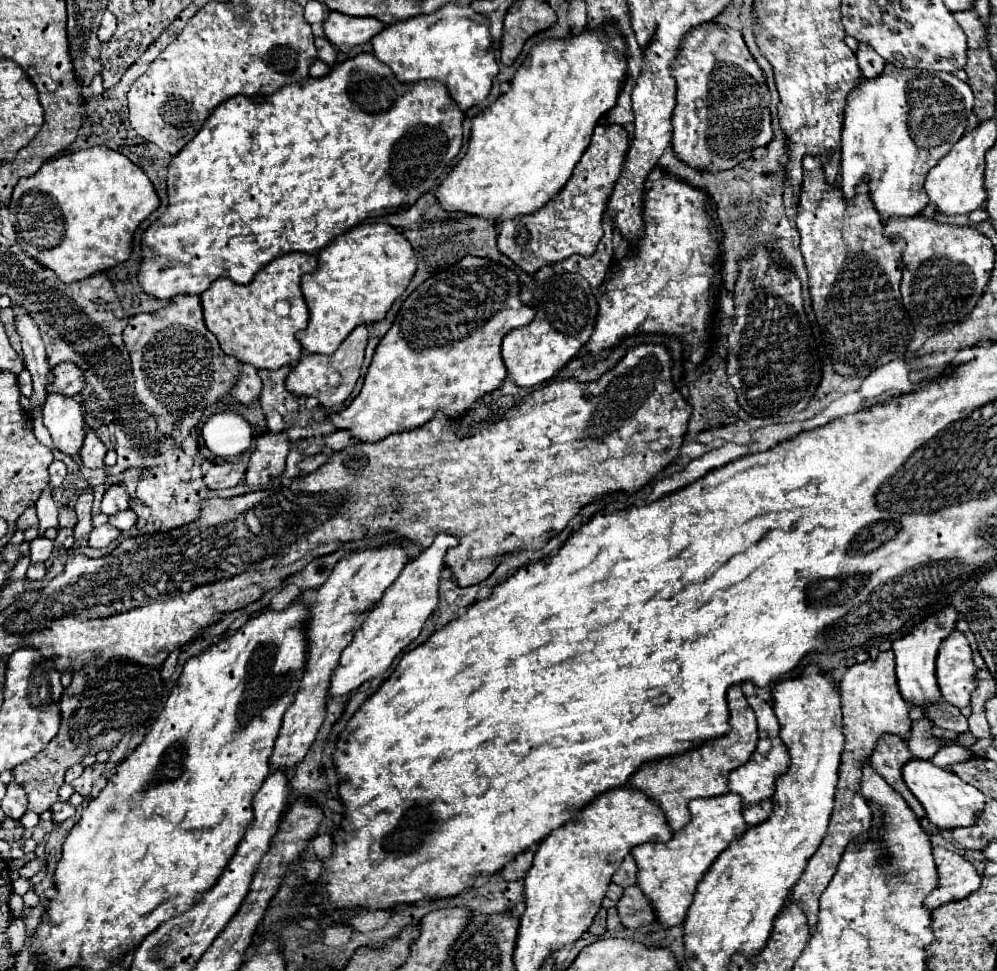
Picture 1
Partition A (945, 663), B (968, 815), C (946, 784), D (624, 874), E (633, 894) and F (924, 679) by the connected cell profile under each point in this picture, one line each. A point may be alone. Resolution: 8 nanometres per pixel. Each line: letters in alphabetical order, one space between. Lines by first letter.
A
B C
D
E
F

